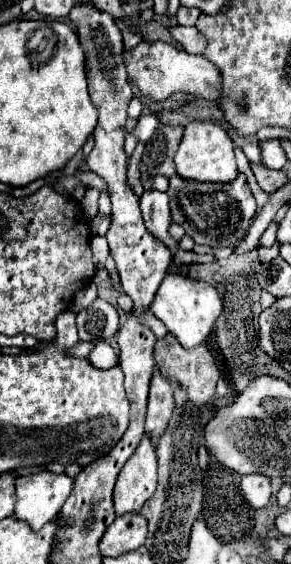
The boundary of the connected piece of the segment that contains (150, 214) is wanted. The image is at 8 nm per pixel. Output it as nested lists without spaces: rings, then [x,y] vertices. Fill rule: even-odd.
[[[147,190],[141,196],[139,206],[141,206],[141,214],[143,214],[143,222],[145,222],[147,230],[155,238],[159,238],[175,256],[177,250],[179,250],[179,244],[169,234],[169,226],[171,226],[169,196],[165,192],[159,192],[159,190]]]

